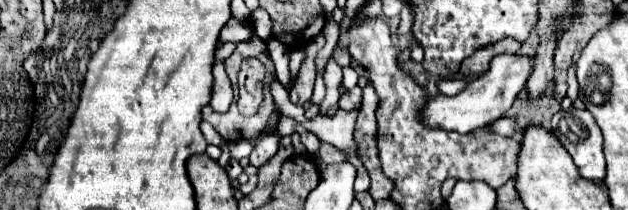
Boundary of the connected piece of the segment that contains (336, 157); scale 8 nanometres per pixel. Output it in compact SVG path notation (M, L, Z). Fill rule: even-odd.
M321 143L321 149L319 149L319 157L323 163L341 163L345 157L339 149L335 149L333 145L329 143Z

